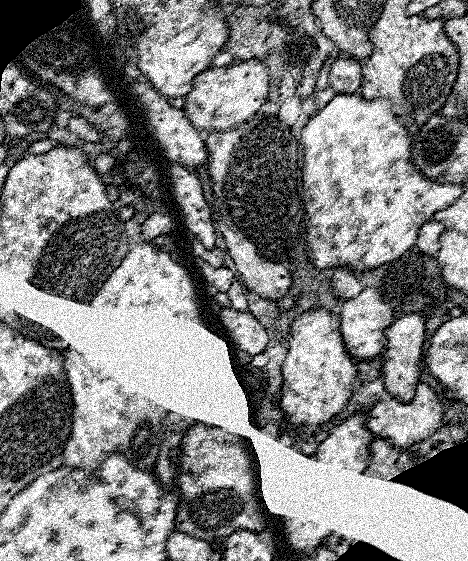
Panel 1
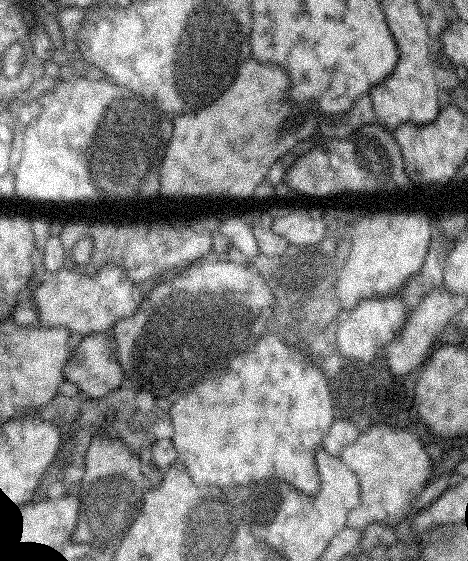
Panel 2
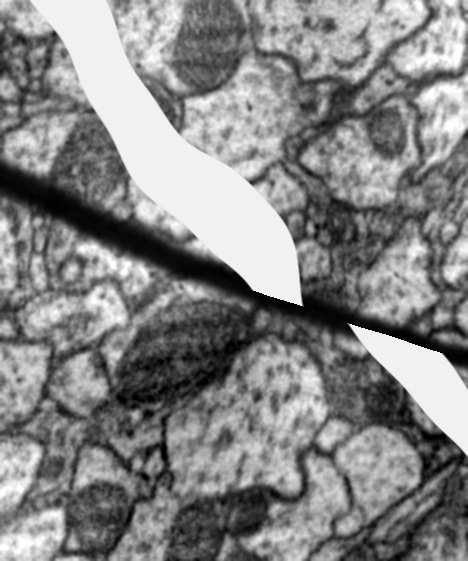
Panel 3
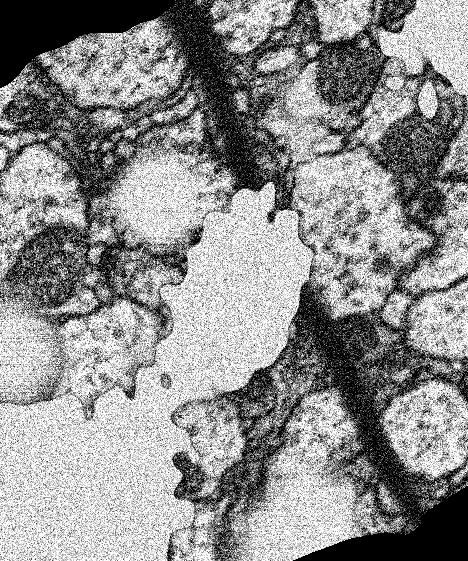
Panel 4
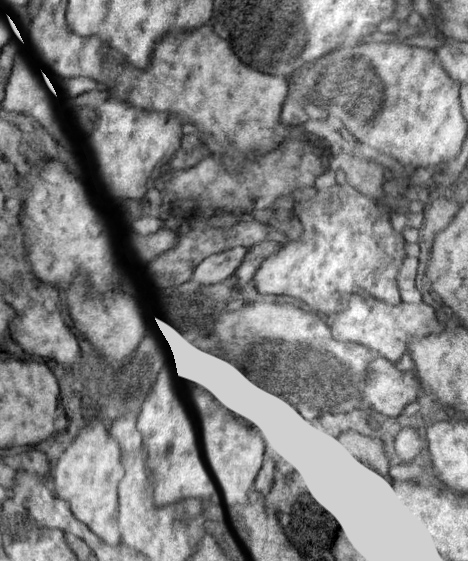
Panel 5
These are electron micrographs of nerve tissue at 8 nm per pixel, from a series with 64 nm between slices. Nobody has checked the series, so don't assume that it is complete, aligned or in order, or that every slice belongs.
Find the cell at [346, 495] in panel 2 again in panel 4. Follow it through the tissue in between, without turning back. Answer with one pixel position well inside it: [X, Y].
[460, 211]

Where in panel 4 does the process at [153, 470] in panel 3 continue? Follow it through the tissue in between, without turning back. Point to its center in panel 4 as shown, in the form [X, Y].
[334, 141]

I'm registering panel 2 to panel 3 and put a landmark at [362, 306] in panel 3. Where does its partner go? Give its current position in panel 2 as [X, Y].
[358, 257]

